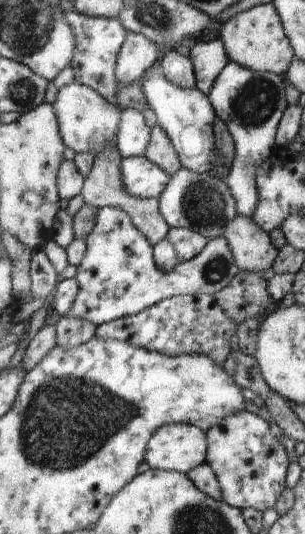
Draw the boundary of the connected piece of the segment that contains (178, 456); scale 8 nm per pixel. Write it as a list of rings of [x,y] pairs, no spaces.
[[[167,423],[154,432],[145,453],[150,469],[187,474],[206,462],[208,434],[187,423]]]

